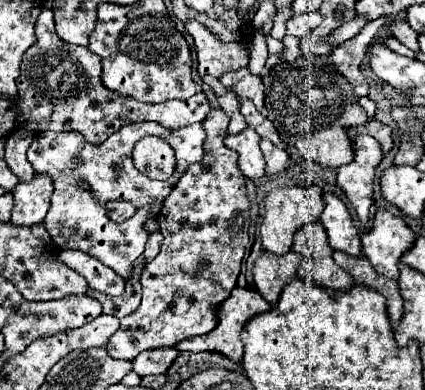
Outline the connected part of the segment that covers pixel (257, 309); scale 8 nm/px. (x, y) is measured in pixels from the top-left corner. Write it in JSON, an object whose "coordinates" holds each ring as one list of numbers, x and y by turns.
{"coordinates":[[236,287,236,289,232,291,232,295,222,303,220,321,218,321,216,329,210,331,210,333,206,333,206,335,200,335,200,337,192,337,192,339,188,339,188,341,180,341,176,347,178,347,180,351,194,351,194,353,196,353,196,351,214,351,214,353,220,353,220,355,224,355,224,357,228,357,228,359,232,359,234,363,240,365,242,353,244,353,244,351,242,351,240,333,242,333,244,325,246,325,252,317,256,317,258,313,264,313,264,311,270,311,270,305,262,299,262,295,258,295,258,291]]}

